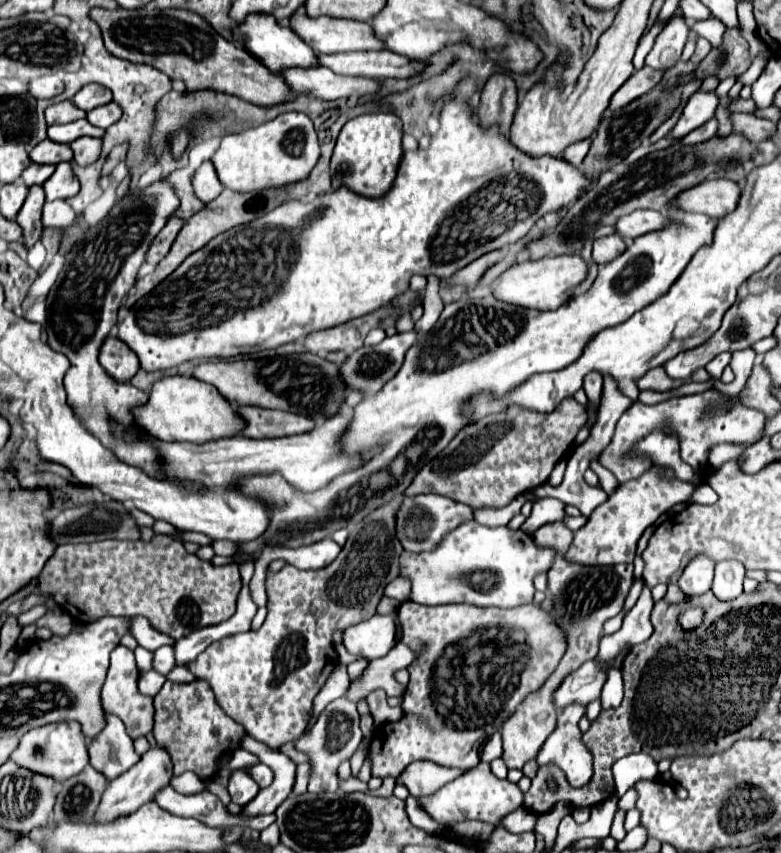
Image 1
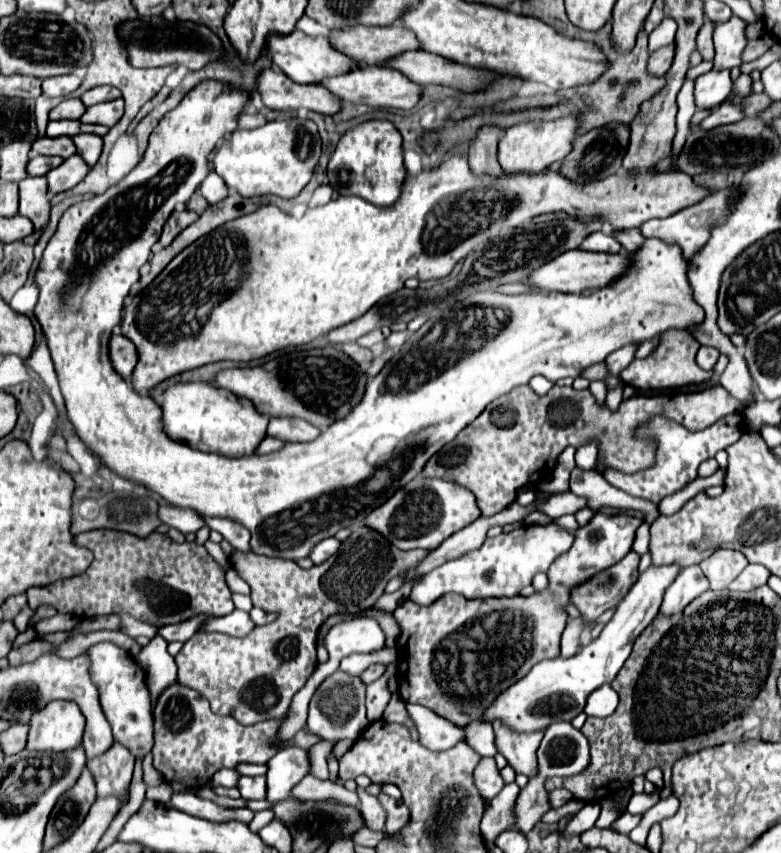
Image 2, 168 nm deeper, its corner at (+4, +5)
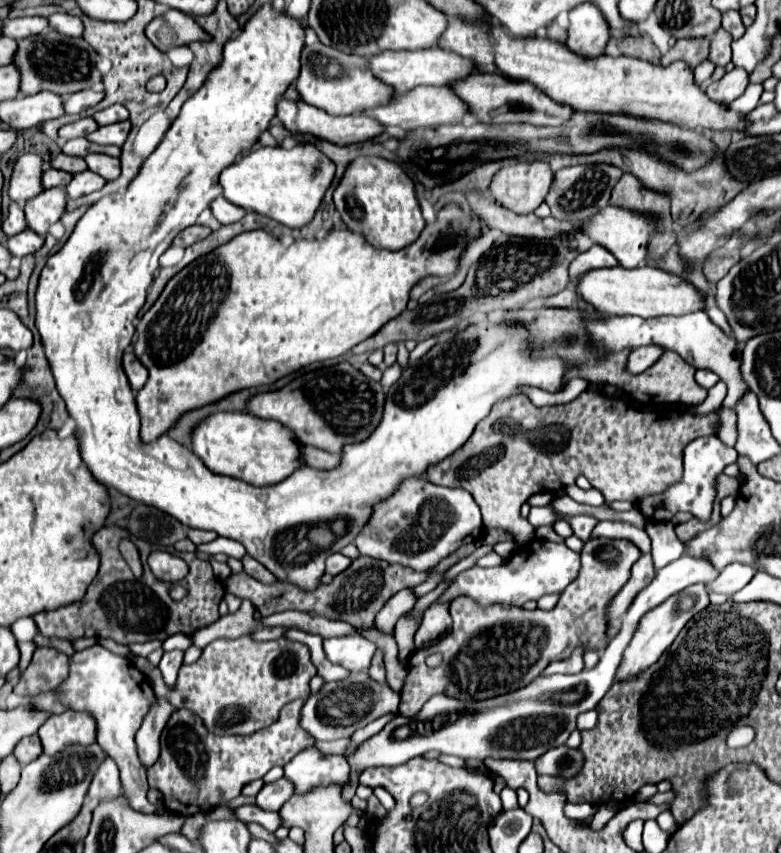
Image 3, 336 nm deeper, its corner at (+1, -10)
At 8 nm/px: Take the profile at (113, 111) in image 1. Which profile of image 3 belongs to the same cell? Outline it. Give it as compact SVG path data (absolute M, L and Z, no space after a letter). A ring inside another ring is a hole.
M130 121L104 125L104 127L98 127L92 135L88 135L88 139L92 143L98 143L98 145L118 145L118 147L122 147L128 133L130 133L130 127L132 127Z

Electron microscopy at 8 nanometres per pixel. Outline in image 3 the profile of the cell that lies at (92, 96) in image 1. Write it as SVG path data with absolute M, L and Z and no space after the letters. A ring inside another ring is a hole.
M112 105L104 111L98 111L94 115L98 125L110 125L110 123L118 123L118 121L126 121L128 119L128 111L122 105Z

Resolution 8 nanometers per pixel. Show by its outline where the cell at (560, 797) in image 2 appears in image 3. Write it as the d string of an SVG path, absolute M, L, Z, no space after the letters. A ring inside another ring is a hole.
M580 803L580 805L566 805L566 815L570 819L592 819L592 815L596 813L596 807L590 803Z

